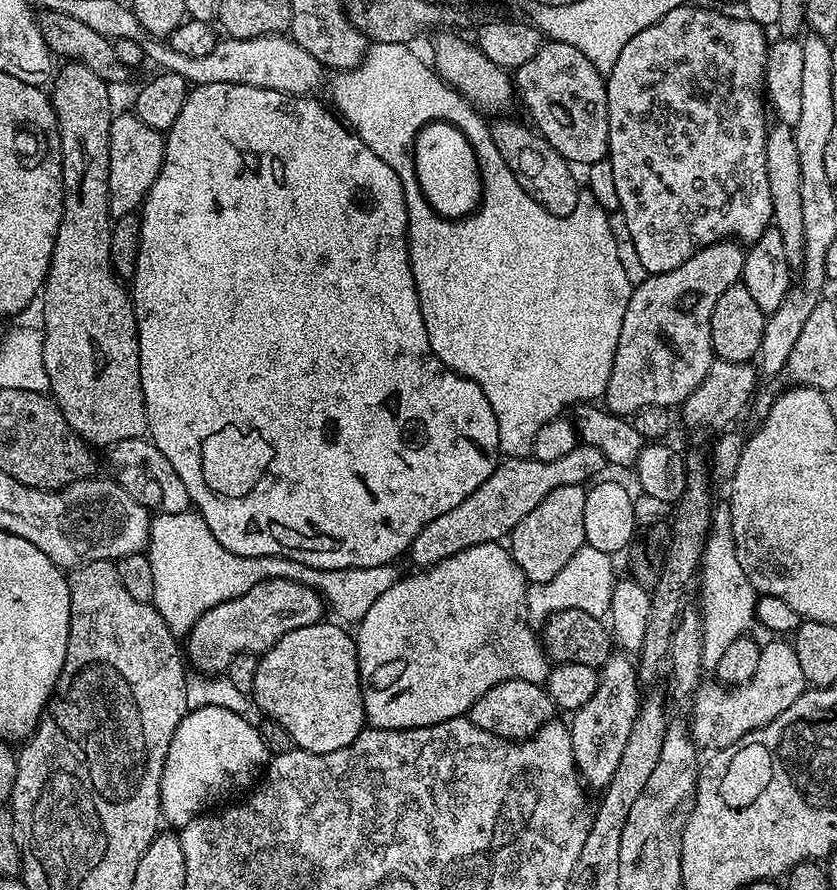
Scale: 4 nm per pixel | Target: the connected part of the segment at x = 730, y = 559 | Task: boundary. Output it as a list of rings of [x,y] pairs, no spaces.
[[[726,498],[717,499],[713,503],[711,528],[708,531],[698,574],[698,588],[700,584],[702,592],[700,613],[703,618],[703,666],[708,672],[715,671],[719,659],[732,642],[751,638],[757,645],[764,647],[774,638],[770,629],[762,626],[756,619],[756,606],[760,596],[738,560],[730,506],[731,501]]]

